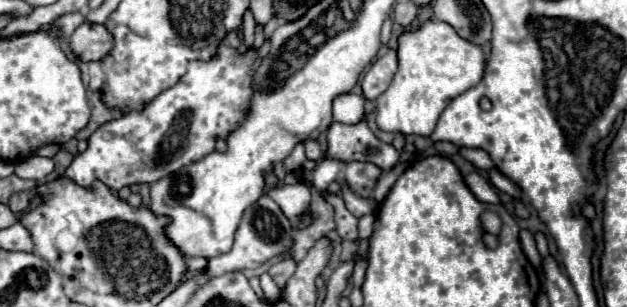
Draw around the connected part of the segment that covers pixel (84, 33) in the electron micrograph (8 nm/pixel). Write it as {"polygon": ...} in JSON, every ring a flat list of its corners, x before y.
{"polygon":[[86,21,70,37,70,49,82,61,104,59,112,47,114,47,114,37,106,29,106,25,96,25]]}

